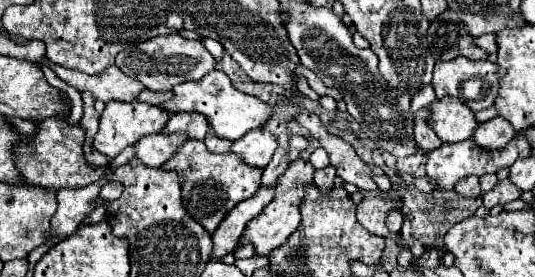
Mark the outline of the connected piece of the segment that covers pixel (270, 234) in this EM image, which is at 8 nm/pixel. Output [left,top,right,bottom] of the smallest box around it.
[240,157,314,255]

